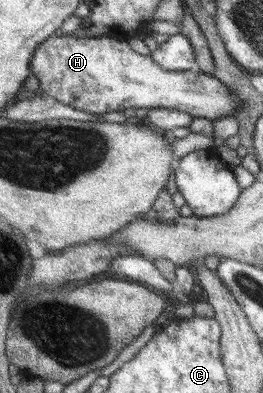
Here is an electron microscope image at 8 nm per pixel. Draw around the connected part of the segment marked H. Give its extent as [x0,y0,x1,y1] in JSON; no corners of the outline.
[30,33,240,120]

